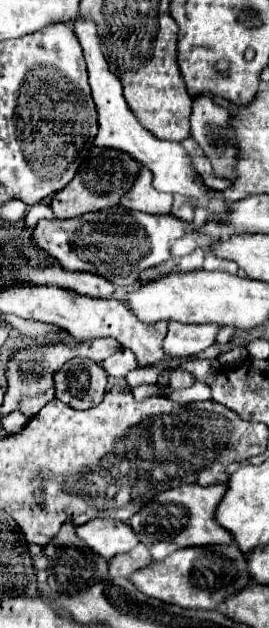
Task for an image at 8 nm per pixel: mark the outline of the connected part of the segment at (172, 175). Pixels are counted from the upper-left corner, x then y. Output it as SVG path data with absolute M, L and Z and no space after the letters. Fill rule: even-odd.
M77 18L73 24L73 32L81 42L85 60L87 60L87 70L89 70L89 84L91 84L91 92L93 92L93 100L97 104L97 114L99 114L99 132L95 136L95 146L103 146L103 148L117 148L121 152L129 152L137 162L141 162L143 166L147 166L153 172L153 184L159 192L171 192L171 194L185 194L193 200L195 206L209 206L209 218L217 218L227 210L227 202L223 202L223 198L207 198L203 194L203 190L195 184L195 170L191 160L187 158L185 150L181 148L181 144L175 142L161 142L157 138L153 138L133 116L133 112L129 110L125 98L123 98L123 88L121 88L121 80L109 72L109 64L101 52L99 46L99 36L97 36L97 28L93 24L93 20L83 20Z

